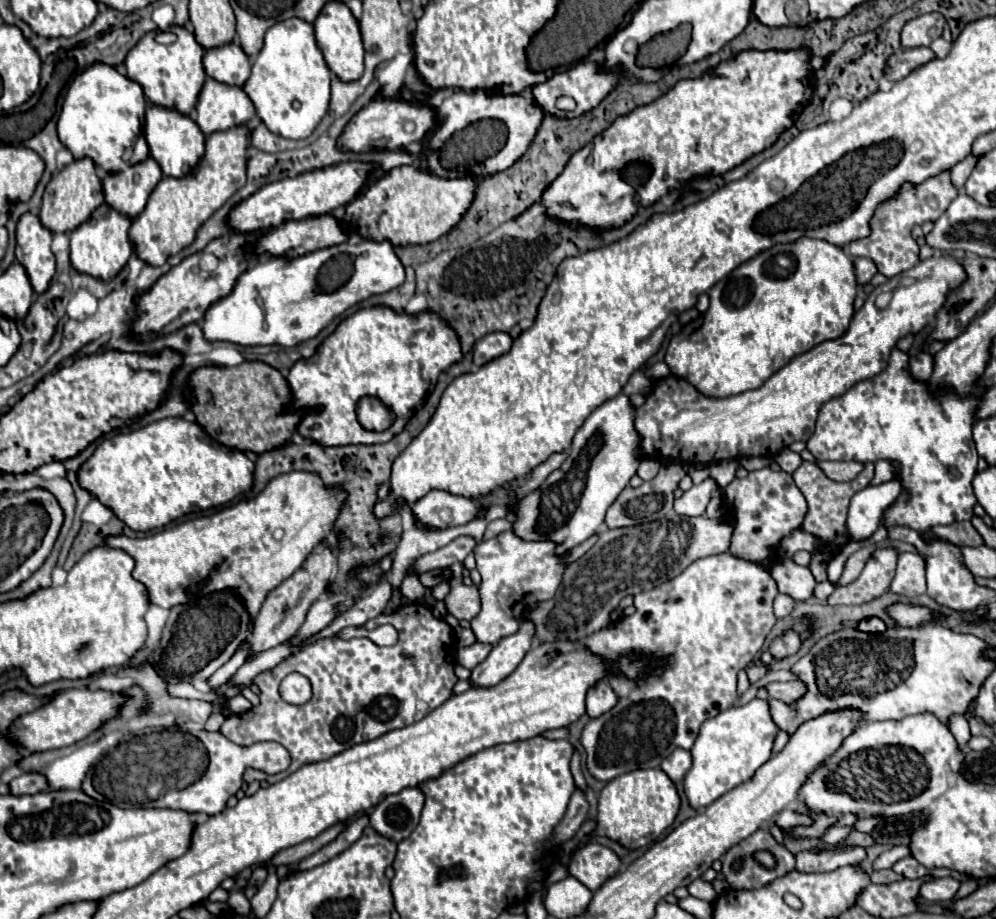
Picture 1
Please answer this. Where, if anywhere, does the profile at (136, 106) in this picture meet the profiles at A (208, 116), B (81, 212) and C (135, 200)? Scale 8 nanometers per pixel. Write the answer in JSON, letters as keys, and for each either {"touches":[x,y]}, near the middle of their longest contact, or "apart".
{"A":"apart","B":{"touches":[91,159]},"C":{"touches":[127,166]}}

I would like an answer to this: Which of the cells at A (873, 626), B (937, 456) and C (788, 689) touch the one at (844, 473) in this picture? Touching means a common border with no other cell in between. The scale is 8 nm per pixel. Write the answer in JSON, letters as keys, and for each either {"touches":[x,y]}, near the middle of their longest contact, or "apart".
{"A":"apart","B":{"touches":[841,460]},"C":"apart"}

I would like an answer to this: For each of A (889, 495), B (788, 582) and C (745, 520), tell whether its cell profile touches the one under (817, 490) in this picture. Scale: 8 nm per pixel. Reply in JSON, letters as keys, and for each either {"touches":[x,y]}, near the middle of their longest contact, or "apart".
{"A":{"touches":[848,507]},"B":{"touches":[813,576]},"C":{"touches":[804,498]}}

